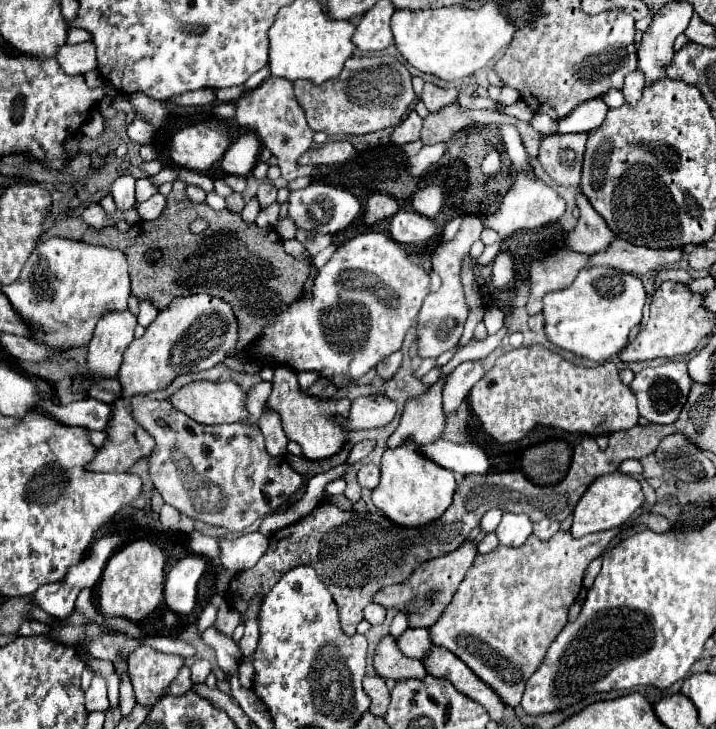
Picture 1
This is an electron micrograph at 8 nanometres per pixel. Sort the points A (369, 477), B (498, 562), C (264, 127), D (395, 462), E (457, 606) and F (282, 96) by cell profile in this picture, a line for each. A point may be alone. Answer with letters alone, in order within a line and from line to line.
A
B E
C F
D

